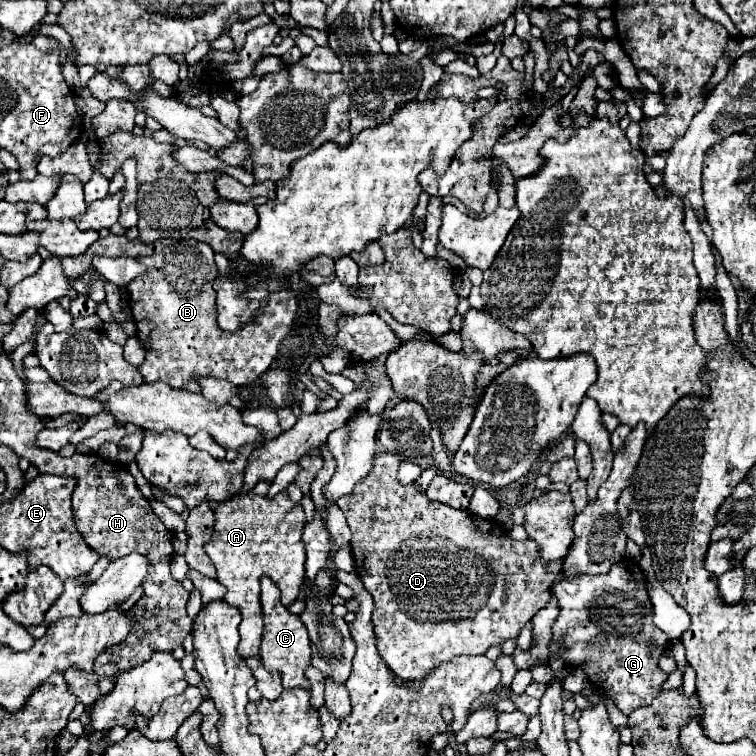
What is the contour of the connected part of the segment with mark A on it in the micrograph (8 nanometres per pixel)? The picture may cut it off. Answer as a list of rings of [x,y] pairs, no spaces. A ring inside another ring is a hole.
[[[260,482],[244,496],[236,494],[230,500],[216,504],[216,524],[210,542],[204,546],[212,564],[216,566],[216,580],[226,586],[224,602],[230,606],[238,606],[242,614],[240,622],[240,658],[258,656],[260,640],[262,640],[262,614],[258,602],[260,576],[268,576],[282,592],[282,604],[290,606],[298,600],[302,584],[304,584],[304,546],[300,534],[304,530],[304,510],[300,504],[294,504],[286,498],[286,492],[276,494],[274,498],[266,498],[270,482]]]

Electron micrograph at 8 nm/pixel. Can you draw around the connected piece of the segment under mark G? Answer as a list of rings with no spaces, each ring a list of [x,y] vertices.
[[[624,558],[616,562],[608,574],[558,578],[552,592],[558,598],[560,616],[552,626],[550,656],[556,644],[564,640],[564,662],[584,670],[590,682],[598,684],[626,716],[634,708],[650,704],[668,678],[668,674],[658,668],[658,658],[666,652],[664,644],[668,646],[668,636],[652,622],[646,578],[636,560]]]

